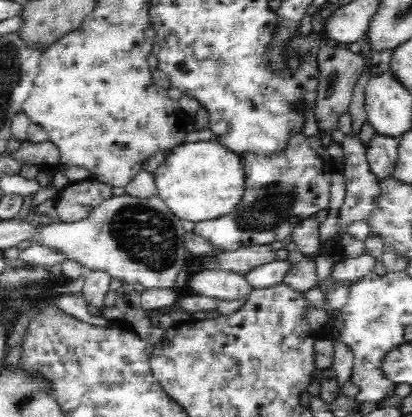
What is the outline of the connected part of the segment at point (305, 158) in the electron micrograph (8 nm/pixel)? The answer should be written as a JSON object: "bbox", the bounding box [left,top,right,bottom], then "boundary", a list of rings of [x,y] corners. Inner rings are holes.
{"bbox":[194,129,334,251],"boundary":[[[302,129],[293,130],[278,150],[268,154],[243,150],[240,154],[246,175],[243,197],[227,215],[196,222],[194,227],[217,251],[286,242],[299,223],[329,209],[334,164],[319,134],[305,135]]]}

